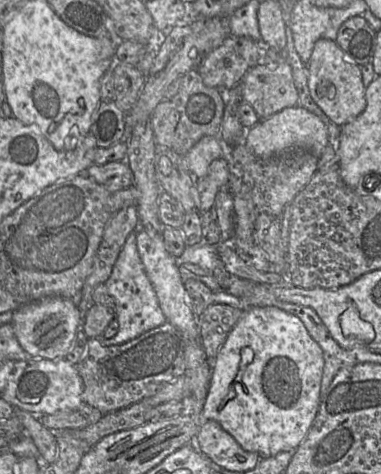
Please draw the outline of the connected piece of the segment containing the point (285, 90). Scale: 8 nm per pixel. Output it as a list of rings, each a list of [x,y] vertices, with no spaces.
[[[281,62],[278,67],[257,65],[239,85],[242,100],[253,107],[260,120],[299,105],[292,68],[287,62]]]

